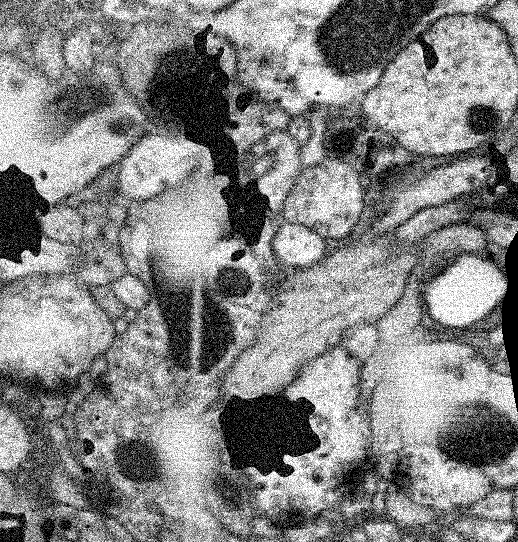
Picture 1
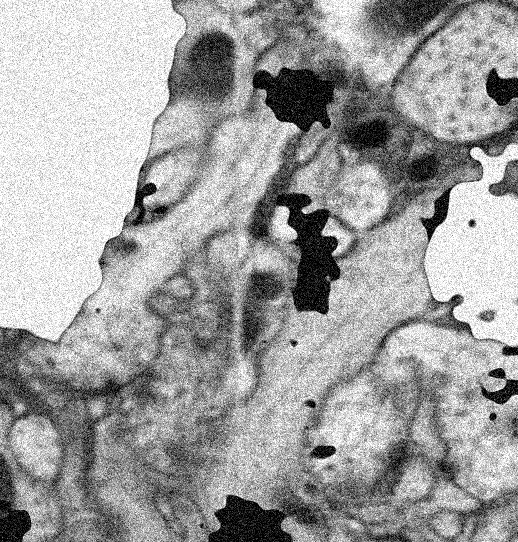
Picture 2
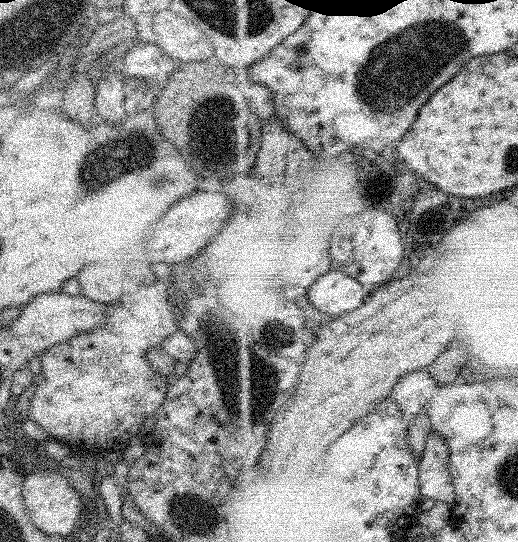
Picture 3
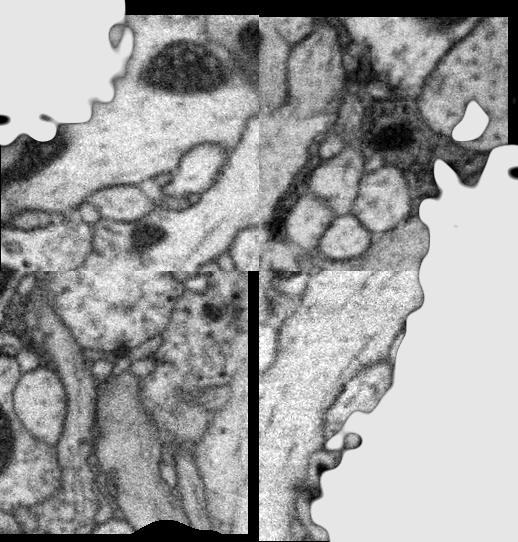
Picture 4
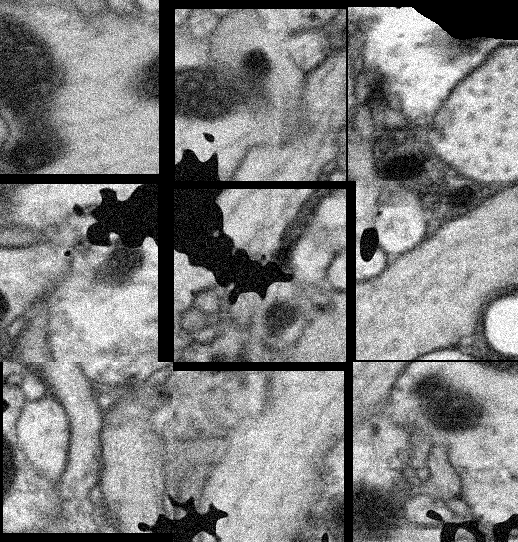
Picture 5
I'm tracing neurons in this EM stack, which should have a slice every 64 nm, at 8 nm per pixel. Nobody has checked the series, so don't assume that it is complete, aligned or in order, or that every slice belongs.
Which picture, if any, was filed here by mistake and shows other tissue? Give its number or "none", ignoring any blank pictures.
none

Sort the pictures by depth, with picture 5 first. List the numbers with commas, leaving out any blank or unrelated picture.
5, 4, 2, 3, 1

